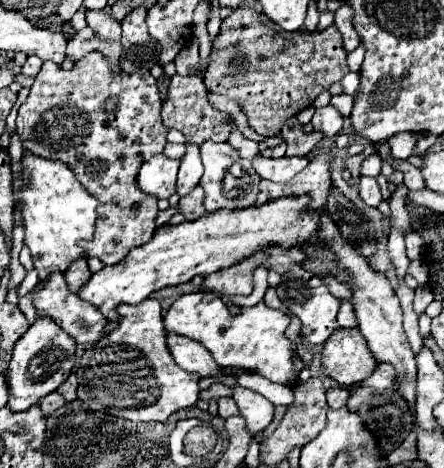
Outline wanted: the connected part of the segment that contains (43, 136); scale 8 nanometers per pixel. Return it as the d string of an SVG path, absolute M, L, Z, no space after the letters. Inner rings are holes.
M98 51L88 53L82 57L74 69L64 71L56 63L46 61L40 69L40 73L34 79L34 85L30 87L30 93L26 101L18 109L18 121L16 131L28 151L34 155L46 157L46 159L60 159L66 163L76 179L84 185L84 189L98 199L98 219L96 219L96 231L88 243L82 243L88 257L98 257L104 265L120 263L130 249L140 247L148 243L148 239L156 231L156 215L158 215L158 199L152 199L150 195L144 195L136 183L136 175L144 161L148 161L152 155L162 153L166 145L166 133L160 119L160 107L162 99L156 87L156 79L150 75L148 69L124 73L118 75L110 73L110 67L106 63L106 57Z

